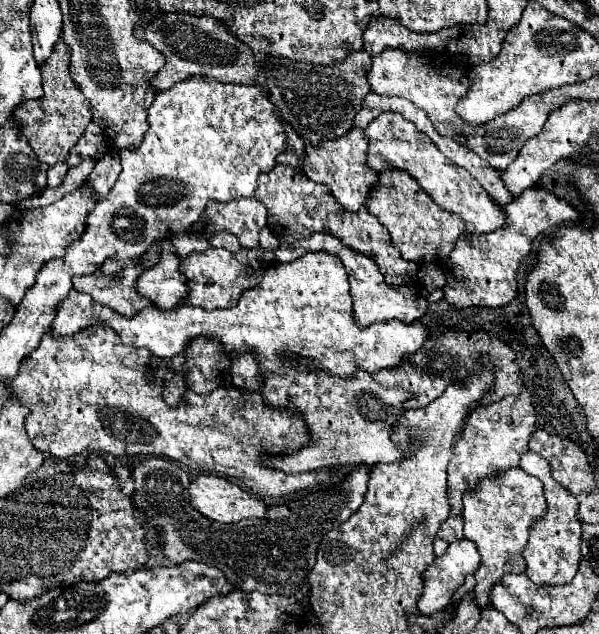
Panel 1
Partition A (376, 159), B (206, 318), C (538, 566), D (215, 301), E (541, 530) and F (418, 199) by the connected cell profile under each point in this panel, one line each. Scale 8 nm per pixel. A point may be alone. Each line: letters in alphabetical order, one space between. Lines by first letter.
A
B
C E
D
F

